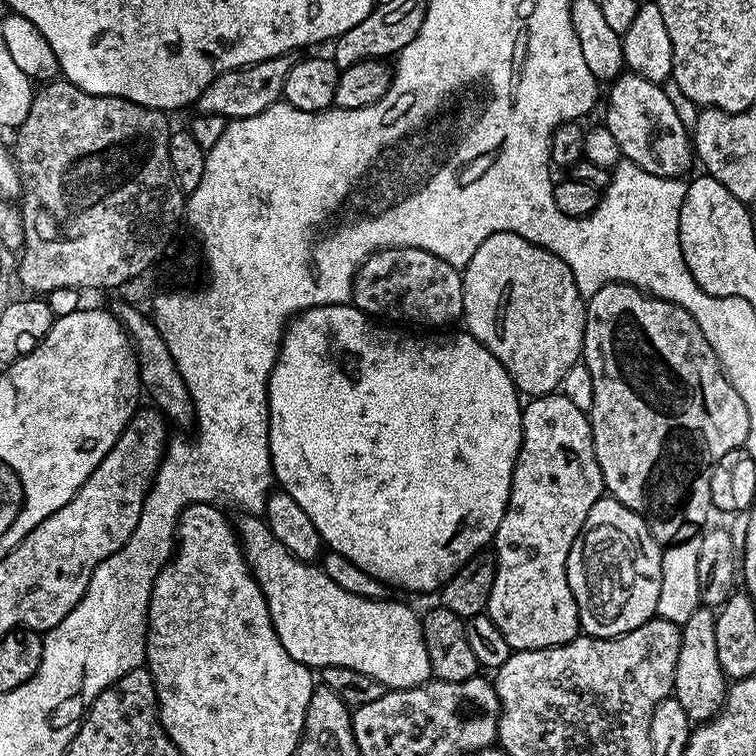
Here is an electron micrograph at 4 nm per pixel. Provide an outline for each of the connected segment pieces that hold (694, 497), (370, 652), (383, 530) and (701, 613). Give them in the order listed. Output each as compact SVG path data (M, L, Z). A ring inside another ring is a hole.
M619 282L607 284L593 296L587 297L582 362L590 370L590 378L594 378L594 406L590 413L592 441L594 442L594 454L598 458L598 466L602 470L607 495L613 496L618 502L622 502L622 506L639 514L648 523L652 537L661 546L671 545L687 524L700 524L707 518L708 512L713 511L710 498L711 467L720 461L722 454L730 454L730 450L747 445L750 418L746 414L746 402L738 398L738 390L734 390L734 386L726 378L724 367L718 362L710 342L706 342L706 334L702 334L696 319L682 306L672 304L667 298L650 296L632 284Z
M244 514L238 520L238 535L244 549L252 576L258 582L274 622L274 630L286 646L286 654L294 662L302 662L313 670L323 670L329 666L350 666L350 670L362 670L370 678L378 678L385 689L413 688L427 684L432 676L430 654L426 654L426 642L422 634L422 620L408 604L399 604L396 600L380 600L370 596L350 594L342 586L334 586L325 574L323 567L294 558L268 531L267 523L259 515Z
M351 303L327 304L326 306L318 306L317 308L305 308L285 328L284 341L280 344L280 353L276 359L276 365L268 379L268 445L270 446L270 454L272 455L272 474L275 483L283 491L288 492L290 498L294 498L294 502L298 502L298 506L302 506L302 510L306 510L310 522L314 522L314 526L318 530L321 541L331 551L350 558L350 562L354 562L354 566L366 570L366 574L370 574L375 580L380 581L381 585L388 586L388 584L393 584L394 587L405 588L408 592L433 591L432 593L435 593L437 590L443 588L447 580L471 556L476 555L485 546L493 543L498 526L502 522L505 510L508 508L508 495L512 489L512 471L516 465L516 455L520 453L520 443L522 442L522 400L512 384L510 374L500 365L498 358L494 358L494 354L490 354L490 350L486 350L481 346L473 336L468 335L467 331L460 330L460 332L452 332L456 330L448 330L443 334L416 334L420 336L407 336L404 333L407 331L396 330L400 332L391 332L388 328L391 327L381 326L373 317L361 312L359 308L353 306Z
M700 606L690 615L689 620L681 625L678 663L675 666L672 696L682 706L682 710L686 710L689 720L694 724L704 723L719 715L727 696L728 680L718 662L715 625L716 617L713 609L707 606Z

